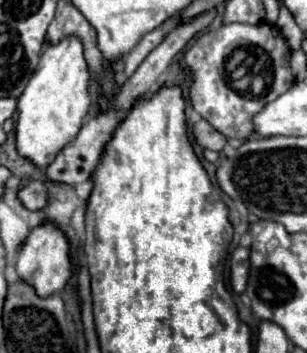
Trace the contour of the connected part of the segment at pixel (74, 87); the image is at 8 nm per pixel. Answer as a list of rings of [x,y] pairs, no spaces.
[[[68,36],[46,46],[40,64],[32,74],[24,94],[18,98],[16,148],[38,168],[54,162],[56,154],[76,138],[90,108],[90,72],[84,58],[84,46],[78,36]]]

